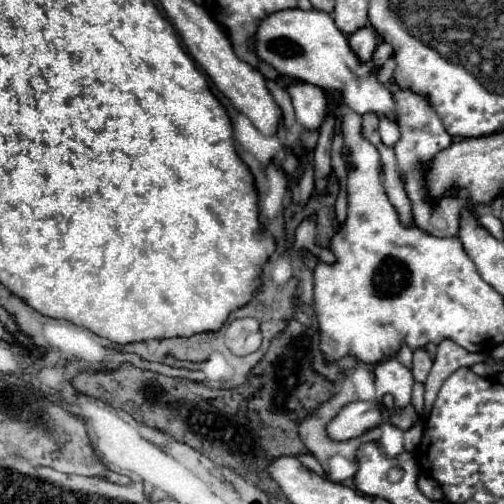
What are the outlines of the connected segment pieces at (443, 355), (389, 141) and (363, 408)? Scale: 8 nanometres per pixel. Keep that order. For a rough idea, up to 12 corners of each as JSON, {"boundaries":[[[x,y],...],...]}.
{"boundaries":[[[451,340],[437,346],[425,382],[425,422],[445,378],[463,366],[485,362],[487,354],[471,354]],[[385,116],[379,120],[381,142],[393,148],[401,136],[397,124]],[[377,400],[353,402],[327,424],[333,440],[359,438],[381,422]]]}

